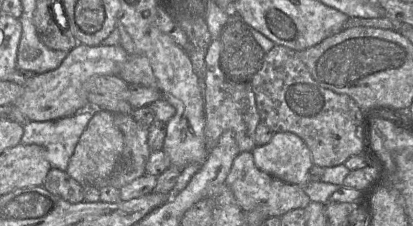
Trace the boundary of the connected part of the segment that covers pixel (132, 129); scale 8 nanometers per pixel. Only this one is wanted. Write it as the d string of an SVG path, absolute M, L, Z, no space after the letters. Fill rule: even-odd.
M113 114L124 137L124 148L111 174L100 183L90 184L96 188L112 186L121 189L145 175L145 166L152 152L148 145L148 126L138 123L131 114Z

